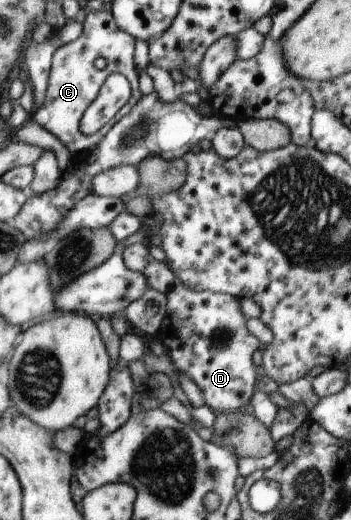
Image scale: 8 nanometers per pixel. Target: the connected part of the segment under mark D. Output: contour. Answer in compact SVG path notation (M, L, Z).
M150 260L141 274L146 278L149 289L165 295L167 314L163 319L163 330L157 338L169 355L176 374L178 372L188 376L200 390L203 403L214 414L238 411L238 408L246 406L256 384L256 366L252 362L252 352L258 348L259 341L249 334L245 326L246 320L239 310L238 298L223 293L191 290L176 279L166 264L154 260Z

